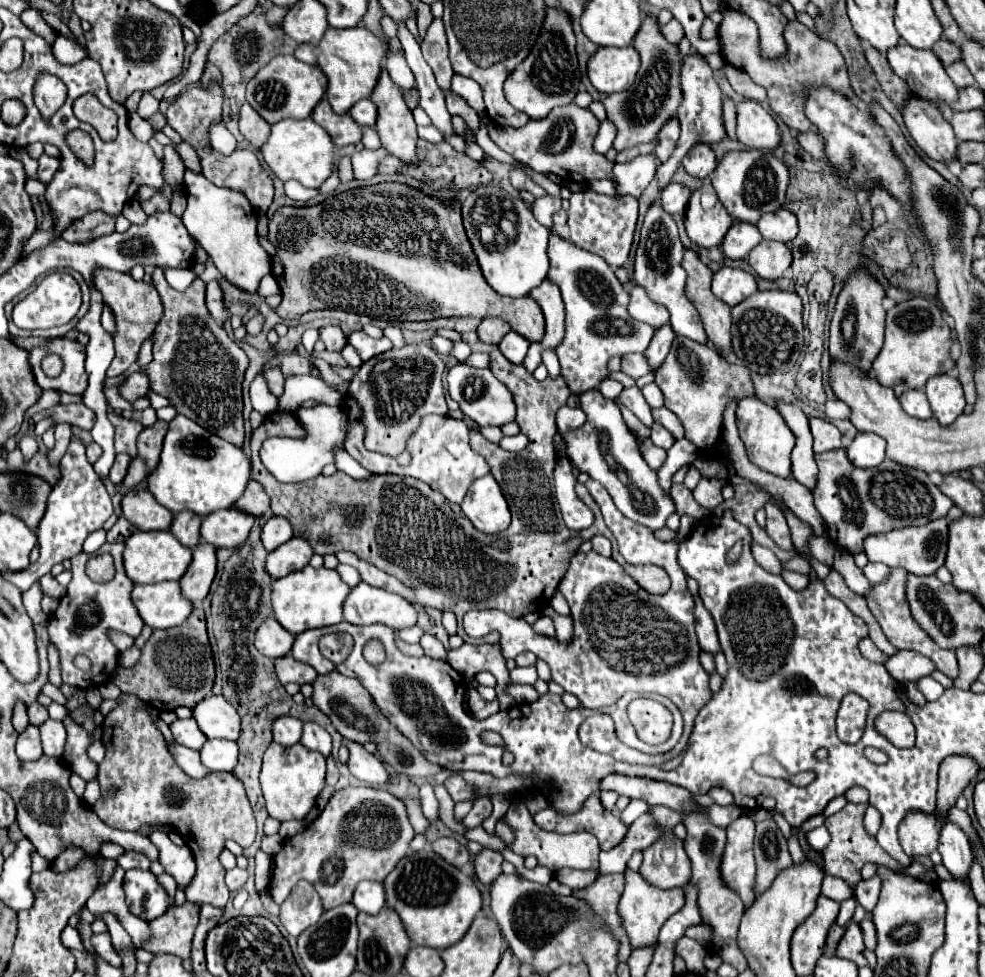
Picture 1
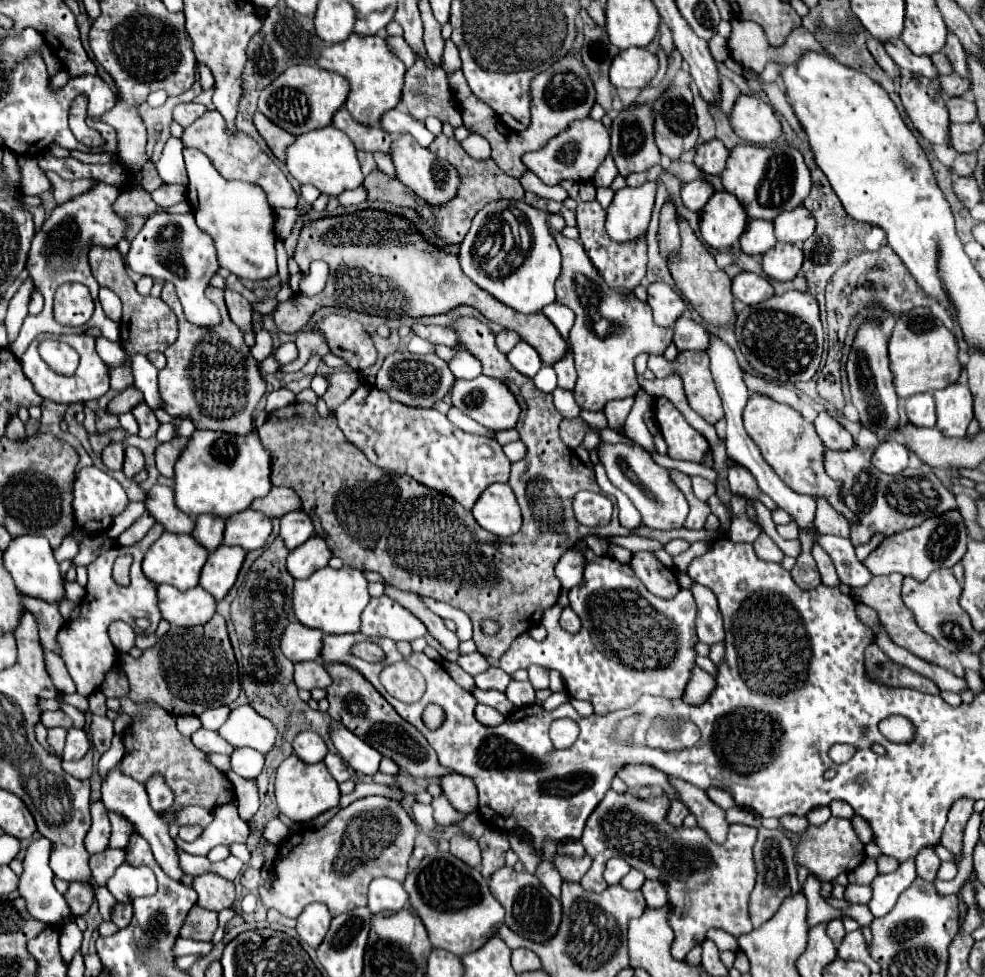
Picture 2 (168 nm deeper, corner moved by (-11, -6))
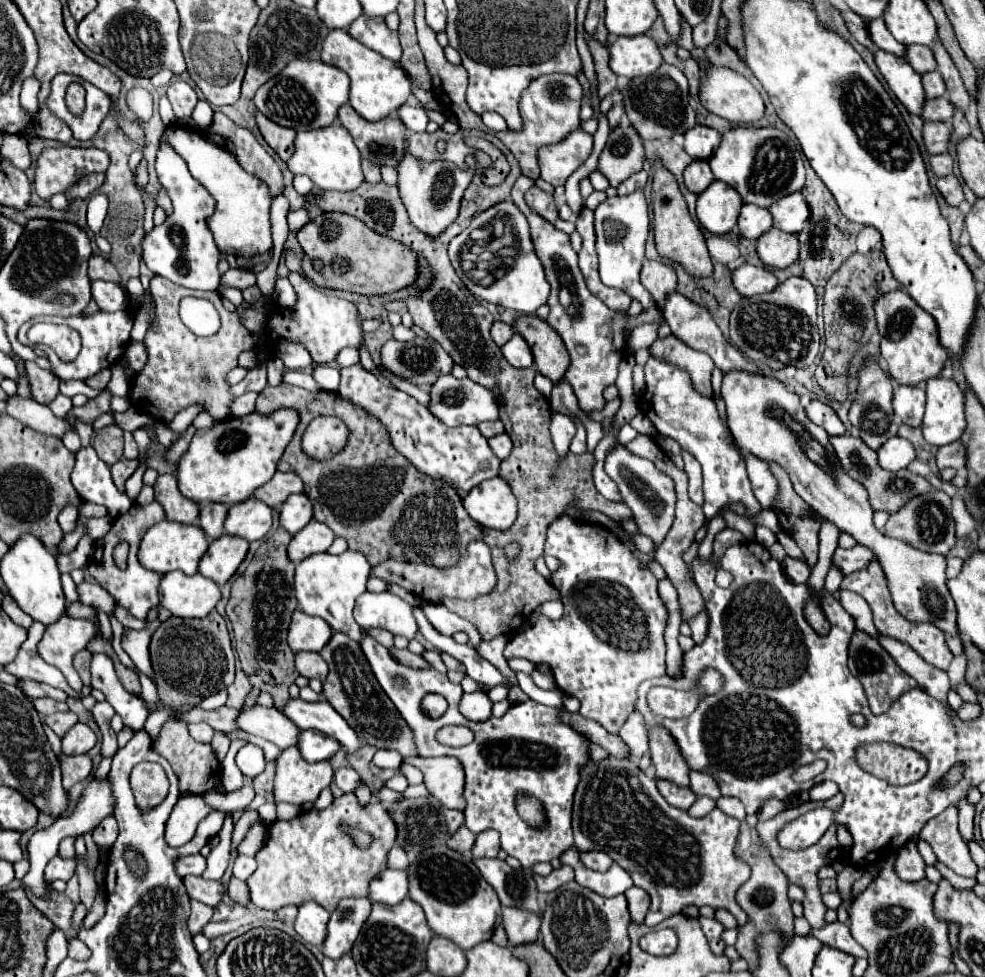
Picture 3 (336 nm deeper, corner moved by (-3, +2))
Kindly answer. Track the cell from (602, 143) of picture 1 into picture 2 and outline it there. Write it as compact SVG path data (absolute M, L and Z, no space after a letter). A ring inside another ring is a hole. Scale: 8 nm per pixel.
M608 156L608 158L604 160L604 164L596 170L596 174L594 174L594 178L592 178L592 184L594 184L596 188L600 188L600 186L608 188L608 186L614 182L614 178L616 178L616 176L618 176L616 164L614 164L612 156Z

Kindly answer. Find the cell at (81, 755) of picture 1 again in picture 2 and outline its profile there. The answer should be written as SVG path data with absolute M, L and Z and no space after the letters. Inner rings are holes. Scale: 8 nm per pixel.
M58 694L58 696L56 696L56 700L58 700L58 704L60 704L60 710L62 710L62 712L66 712L66 714L74 720L74 726L76 726L76 728L84 728L84 722L86 722L84 712L82 712L82 710L78 710L78 708L74 708L74 706L70 706L70 704L66 704L66 702L62 700L62 694Z

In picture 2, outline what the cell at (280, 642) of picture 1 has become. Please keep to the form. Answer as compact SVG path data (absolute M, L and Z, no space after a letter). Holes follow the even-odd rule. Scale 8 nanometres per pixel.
M292 622L282 636L282 652L292 662L304 662L304 660L318 660L322 652L322 638L324 632L318 628L308 628L300 622Z

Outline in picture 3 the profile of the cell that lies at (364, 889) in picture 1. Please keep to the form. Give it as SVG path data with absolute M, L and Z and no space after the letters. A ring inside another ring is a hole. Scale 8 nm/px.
M386 868L382 870L368 886L370 894L368 898L372 902L382 902L388 906L394 906L402 902L408 894L408 876L406 870L392 870Z

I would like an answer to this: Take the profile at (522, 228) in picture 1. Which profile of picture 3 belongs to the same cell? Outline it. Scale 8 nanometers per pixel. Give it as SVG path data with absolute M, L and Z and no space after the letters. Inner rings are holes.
M504 200L500 204L494 204L488 210L480 212L470 222L470 226L450 242L448 256L450 256L450 262L456 270L456 274L466 284L466 288L486 302L500 304L500 306L516 310L516 312L536 312L548 300L550 284L544 276L544 266L540 264L540 258L536 256L536 250L534 250L534 244L530 238L528 220L510 200ZM494 218L498 218L500 226L502 226L502 232L500 232L500 234L504 234L504 238L500 238L502 246L494 252L492 260L482 260L478 256L478 252L474 252L474 246L480 244L482 238L474 238L474 232L478 232L478 230L488 232L488 238L484 238L484 242L494 244L494 240L498 240L498 234L494 234L494 226L492 226Z

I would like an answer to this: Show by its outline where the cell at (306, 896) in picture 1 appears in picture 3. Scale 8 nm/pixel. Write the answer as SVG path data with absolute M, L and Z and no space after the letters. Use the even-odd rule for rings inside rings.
M304 902L298 908L298 916L294 920L294 930L310 944L320 946L326 938L326 922L330 914L316 902Z

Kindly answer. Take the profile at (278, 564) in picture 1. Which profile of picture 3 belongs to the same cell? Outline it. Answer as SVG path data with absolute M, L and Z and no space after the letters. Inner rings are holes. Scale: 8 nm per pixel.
M310 520L308 526L304 526L298 534L292 536L292 542L288 546L288 558L298 564L300 560L318 554L318 552L326 552L328 546L334 542L334 532L316 520Z

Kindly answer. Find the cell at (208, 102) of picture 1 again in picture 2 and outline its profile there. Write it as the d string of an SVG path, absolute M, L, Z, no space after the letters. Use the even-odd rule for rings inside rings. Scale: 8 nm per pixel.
M196 102L176 104L176 106L174 106L174 120L176 120L180 126L186 128L186 126L192 124L196 118L200 118L204 112L206 112L206 106L196 104Z

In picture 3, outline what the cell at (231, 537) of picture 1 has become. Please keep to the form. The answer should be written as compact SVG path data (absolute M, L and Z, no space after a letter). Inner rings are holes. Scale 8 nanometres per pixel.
M248 498L236 506L230 506L224 520L224 532L240 536L248 542L260 540L272 528L272 508L256 498Z

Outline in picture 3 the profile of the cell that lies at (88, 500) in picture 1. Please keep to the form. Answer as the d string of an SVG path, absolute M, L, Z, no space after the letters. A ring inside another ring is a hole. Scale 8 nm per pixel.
M80 448L76 452L72 484L82 500L106 506L112 518L122 516L132 506L128 494L114 486L110 468L96 456L94 448Z

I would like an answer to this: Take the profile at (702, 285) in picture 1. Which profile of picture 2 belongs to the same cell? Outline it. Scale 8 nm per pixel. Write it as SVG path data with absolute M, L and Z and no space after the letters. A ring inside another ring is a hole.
M678 216L678 226L680 226L680 250L672 256L668 256L668 268L670 274L676 282L676 286L682 290L682 294L692 302L692 306L698 310L698 314L714 324L714 326L724 326L732 320L734 316L734 296L730 292L730 278L724 270L720 270L714 262L714 256L706 250L706 246L696 238L694 230L690 224Z

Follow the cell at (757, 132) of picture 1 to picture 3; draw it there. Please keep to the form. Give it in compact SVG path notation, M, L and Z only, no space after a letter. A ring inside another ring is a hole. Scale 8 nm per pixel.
M712 66L704 74L702 86L700 86L700 102L712 114L726 118L728 122L738 124L738 126L750 126L764 116L764 102L758 90L744 76L736 74L730 68L722 68L722 66Z

